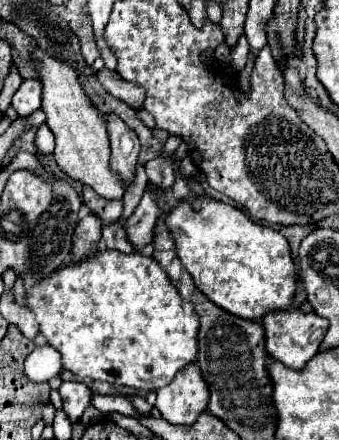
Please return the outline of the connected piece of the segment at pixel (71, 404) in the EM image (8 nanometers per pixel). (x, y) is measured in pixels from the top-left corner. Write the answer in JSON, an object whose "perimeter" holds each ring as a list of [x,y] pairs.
{"perimeter":[[[63,383],[61,389],[61,399],[63,399],[63,411],[71,423],[77,423],[83,411],[91,405],[91,391],[83,383]]]}

